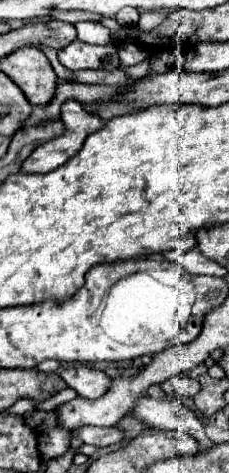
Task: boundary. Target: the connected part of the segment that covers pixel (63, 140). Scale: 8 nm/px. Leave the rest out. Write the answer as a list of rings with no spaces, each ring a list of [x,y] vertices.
[[[77,102],[63,104],[61,120],[65,124],[63,134],[45,144],[39,144],[31,152],[31,156],[23,162],[25,172],[51,172],[63,166],[69,158],[73,158],[81,150],[89,134],[103,130],[107,124],[103,118],[87,114],[83,106],[79,106]]]

